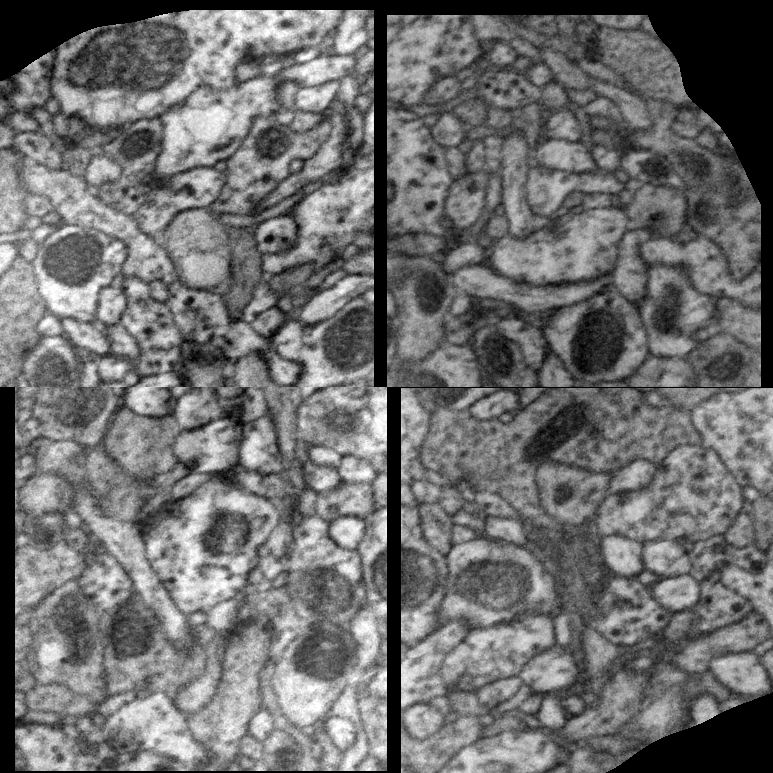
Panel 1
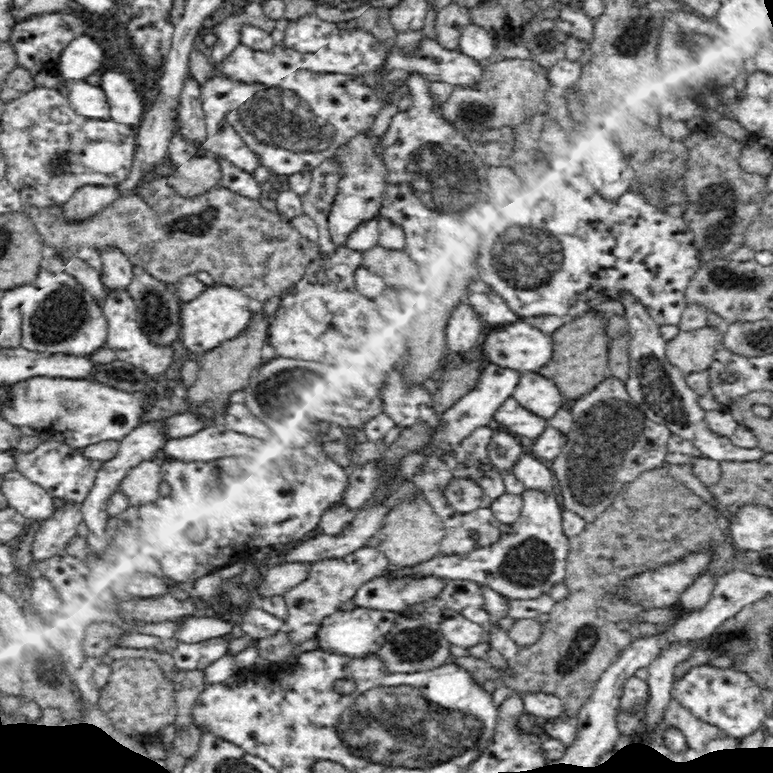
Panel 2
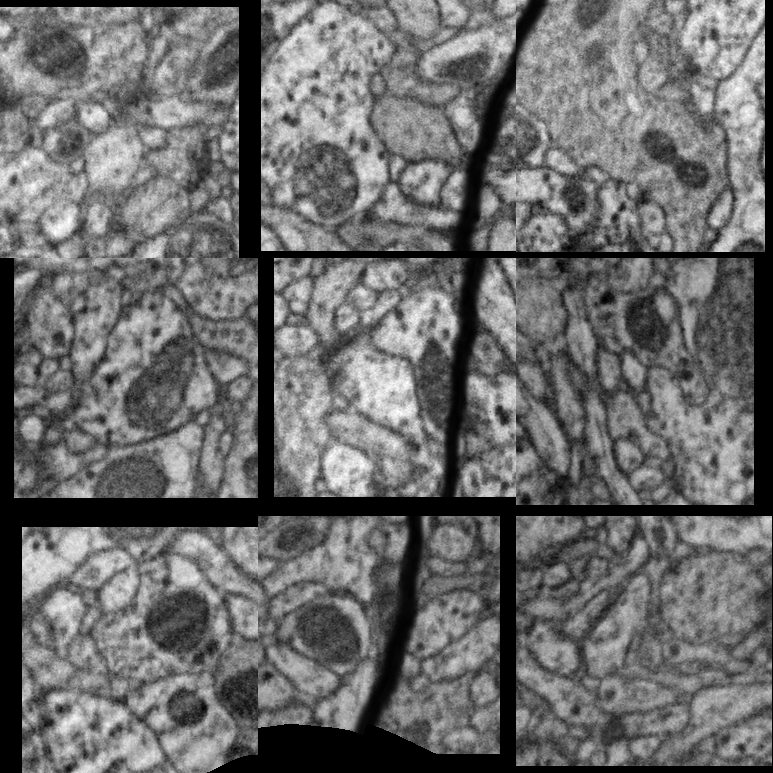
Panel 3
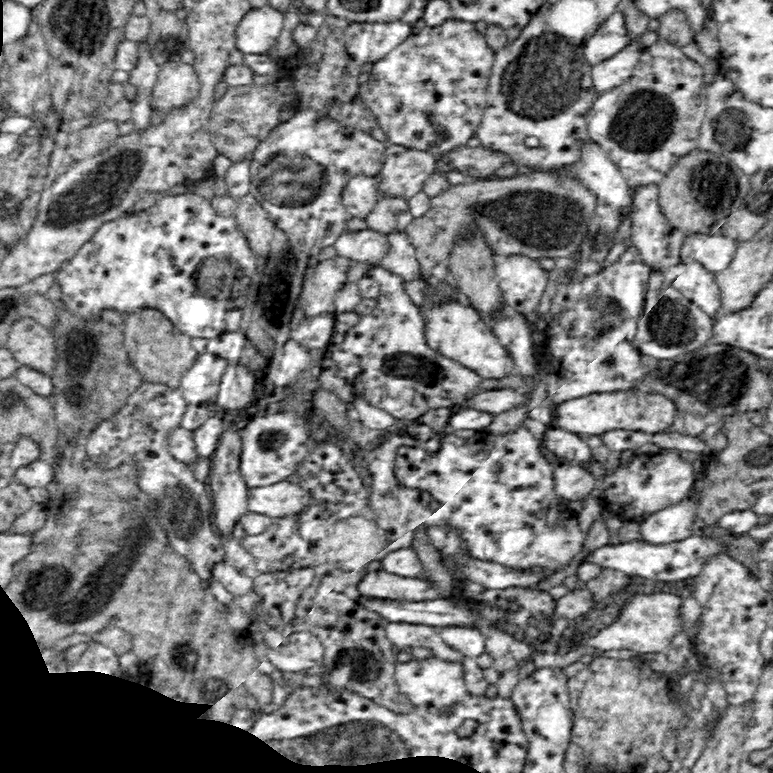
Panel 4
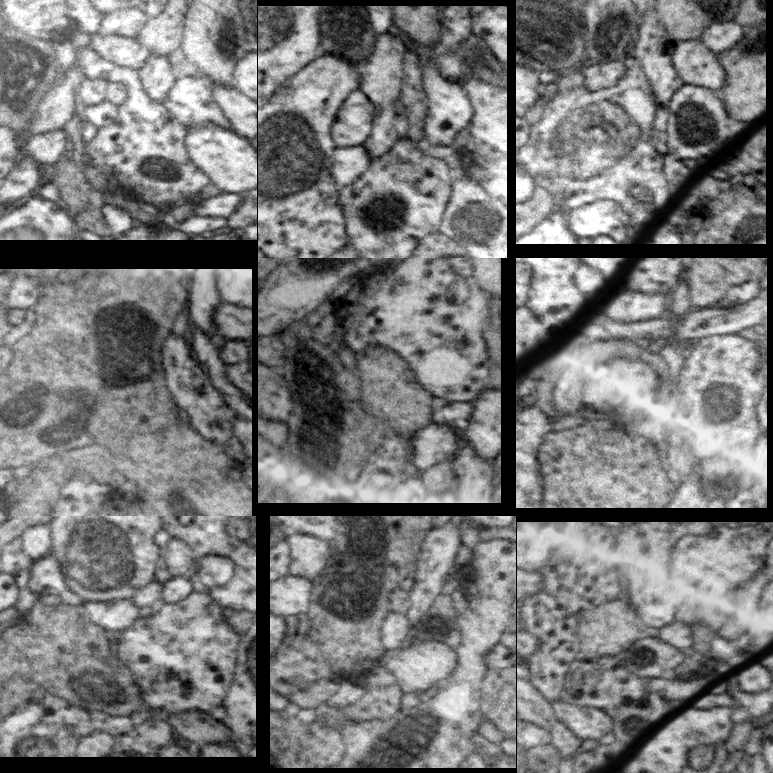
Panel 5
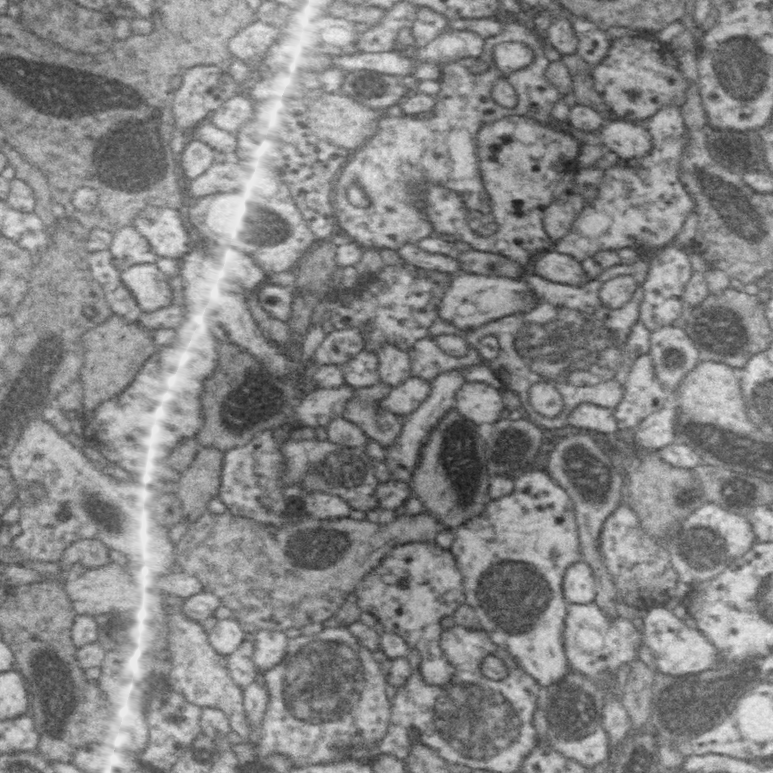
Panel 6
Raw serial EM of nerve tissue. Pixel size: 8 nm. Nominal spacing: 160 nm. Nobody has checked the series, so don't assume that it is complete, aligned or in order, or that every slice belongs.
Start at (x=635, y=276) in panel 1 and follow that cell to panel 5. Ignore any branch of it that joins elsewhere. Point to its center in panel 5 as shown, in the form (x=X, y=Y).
(x=696, y=65)

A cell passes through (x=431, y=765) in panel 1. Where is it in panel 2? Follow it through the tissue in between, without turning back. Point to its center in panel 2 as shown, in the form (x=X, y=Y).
(x=450, y=22)

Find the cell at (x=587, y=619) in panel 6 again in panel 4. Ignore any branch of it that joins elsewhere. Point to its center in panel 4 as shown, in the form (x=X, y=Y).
(x=612, y=36)

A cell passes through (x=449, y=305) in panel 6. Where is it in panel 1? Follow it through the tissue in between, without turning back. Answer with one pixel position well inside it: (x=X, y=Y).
(x=379, y=417)

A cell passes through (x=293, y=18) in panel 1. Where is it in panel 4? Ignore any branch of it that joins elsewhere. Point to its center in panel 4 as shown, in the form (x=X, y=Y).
(x=338, y=749)

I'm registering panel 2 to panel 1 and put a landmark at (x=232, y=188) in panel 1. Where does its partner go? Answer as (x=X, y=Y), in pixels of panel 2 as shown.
(x=351, y=568)

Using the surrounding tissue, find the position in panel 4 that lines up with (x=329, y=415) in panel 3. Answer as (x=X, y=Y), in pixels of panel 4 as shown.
(x=472, y=269)

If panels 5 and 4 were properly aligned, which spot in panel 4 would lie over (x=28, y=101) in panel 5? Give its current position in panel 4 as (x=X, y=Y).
(x=280, y=305)

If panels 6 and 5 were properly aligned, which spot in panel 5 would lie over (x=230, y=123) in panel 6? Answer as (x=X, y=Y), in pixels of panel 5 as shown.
(x=228, y=381)

